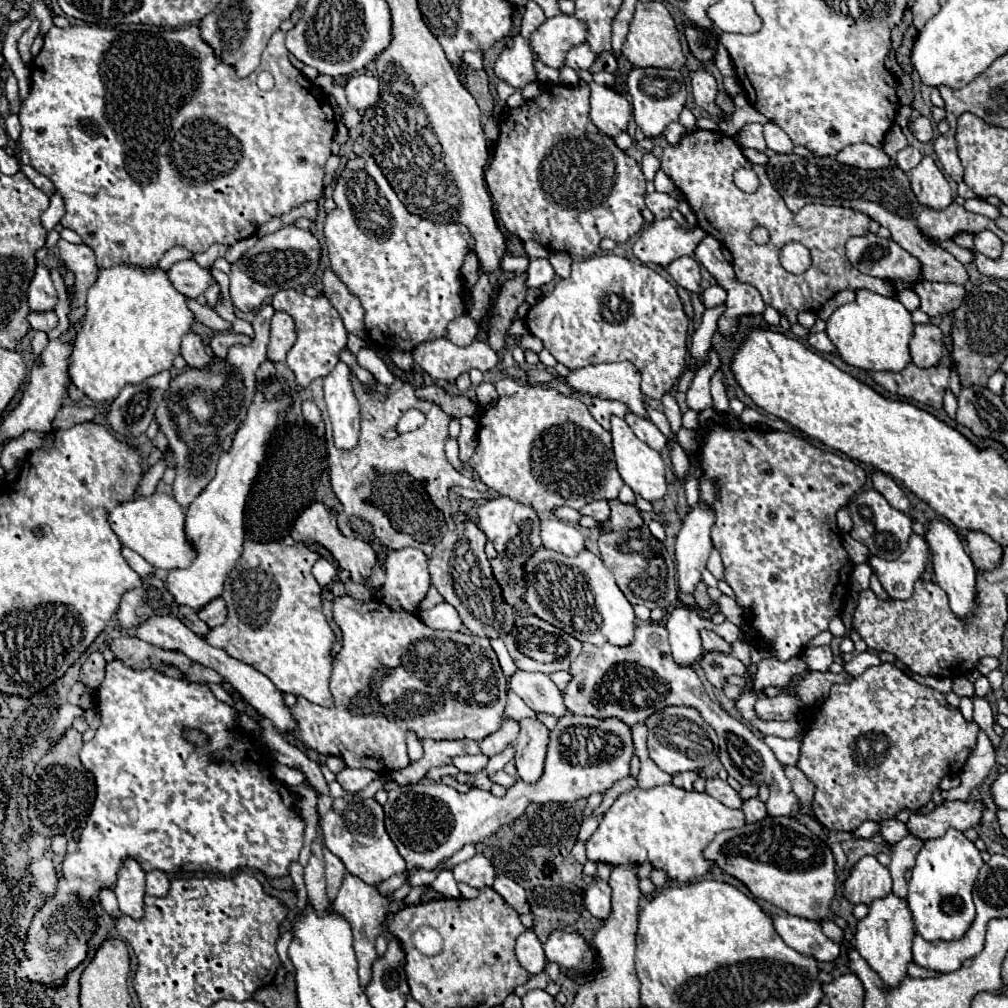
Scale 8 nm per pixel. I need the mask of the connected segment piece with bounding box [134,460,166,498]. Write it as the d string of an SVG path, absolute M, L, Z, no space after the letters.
M160 460L154 468L150 468L148 472L144 472L144 476L142 476L142 480L140 480L140 484L138 484L136 492L134 492L134 498L152 496L154 490L156 490L156 486L158 486L158 482L160 482L160 478L162 478L162 474L164 474L164 470L166 470L164 460Z

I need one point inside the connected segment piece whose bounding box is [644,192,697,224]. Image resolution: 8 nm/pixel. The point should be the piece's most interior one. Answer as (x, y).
(660, 204)

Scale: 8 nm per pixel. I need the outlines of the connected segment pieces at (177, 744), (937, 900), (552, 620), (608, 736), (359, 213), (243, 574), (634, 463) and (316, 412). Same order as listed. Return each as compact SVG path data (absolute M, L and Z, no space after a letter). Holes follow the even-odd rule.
M114 660L106 666L106 678L104 682L100 684L98 692L96 692L96 700L98 700L98 714L100 714L100 728L96 730L96 736L94 740L86 742L80 750L80 760L84 764L86 770L90 770L96 778L96 802L94 802L94 808L88 816L88 822L86 822L86 828L82 830L80 834L80 850L76 854L66 854L64 862L62 862L62 878L58 880L58 892L52 900L48 900L42 910L38 910L38 914L34 916L32 920L32 926L28 930L28 942L26 942L26 954L24 958L20 960L18 968L16 968L16 976L18 978L28 978L28 980L34 980L34 982L40 982L40 984L46 984L46 986L58 986L64 982L64 976L76 968L84 956L86 956L86 950L88 950L88 940L90 936L94 934L96 930L96 916L94 916L94 908L90 906L90 898L94 894L98 894L98 890L102 886L108 886L112 888L114 880L116 880L116 872L120 868L120 864L114 864L114 856L118 862L122 862L126 856L132 856L136 858L142 868L148 872L148 870L162 870L162 872L178 872L180 866L186 866L186 864L196 864L202 872L220 872L220 874L228 874L236 868L242 868L242 866L248 866L248 868L256 868L260 870L262 874L266 876L272 876L272 878L278 878L278 876L286 876L288 874L288 866L298 860L298 854L302 850L302 838L304 838L304 820L302 816L294 810L294 796L290 794L290 790L276 782L270 774L270 768L268 768L268 758L262 754L262 750L258 750L258 744L252 742L238 726L238 718L236 718L236 710L228 704L222 704L220 700L216 700L216 696L210 692L208 686L200 686L200 684L190 684L190 682L184 682L184 680L174 680L174 678L168 678L168 676L162 676L160 672L154 672L154 670L132 670L132 668L126 668L122 662ZM186 728L200 728L202 732L208 734L208 744L204 748L194 748L192 744L184 742L182 740L182 730Z
M950 828L942 838L926 840L922 844L908 882L908 906L916 932L924 940L956 940L968 930L974 920L972 888L982 864L982 854L974 842L954 828Z
M538 548L524 564L524 604L532 614L548 620L548 624L576 636L580 642L602 646L606 642L626 646L634 638L636 616L632 604L620 592L612 572L590 550L574 558L548 548Z
M566 714L558 718L556 728L550 732L542 778L534 784L518 780L512 788L508 788L504 798L496 798L490 792L478 788L460 794L442 782L418 782L390 788L388 802L384 804L386 832L406 860L406 870L380 882L376 886L378 892L392 892L406 884L412 870L434 870L442 860L452 858L464 844L482 842L500 826L520 818L528 804L576 802L580 798L588 798L594 792L604 794L616 780L630 774L632 756L632 732L624 722L616 718L596 720L588 716Z
M368 152L346 162L336 180L332 198L336 208L324 222L330 266L350 288L350 292L360 298L366 310L364 322L370 338L380 346L402 350L412 350L420 342L442 338L448 322L466 312L460 268L472 242L468 228L464 224L436 224L408 212Z
M244 542L244 552L236 564L236 568L228 574L224 582L224 594L228 606L228 620L220 628L212 628L206 636L206 642L214 648L222 648L228 656L250 664L264 676L272 680L272 684L280 692L290 692L294 696L302 696L318 706L332 706L332 694L328 690L328 678L332 670L332 644L334 632L322 614L320 594L316 578L312 576L312 566L318 562L320 554L310 550L308 544L286 546L284 542Z
M612 416L610 420L612 428L610 428L610 434L612 434L612 446L614 446L614 458L616 458L616 466L618 466L618 472L622 476L622 480L636 492L640 494L642 498L654 502L654 500L660 500L664 494L666 494L666 482L664 482L664 460L660 458L660 454L656 450L650 450L650 446L646 446L644 442L640 442L636 438L636 434L632 432L632 428L626 424L624 418L618 418L618 416Z
M314 400L302 402L302 414L304 414L304 420L310 424L316 424L320 420L320 408L314 404Z

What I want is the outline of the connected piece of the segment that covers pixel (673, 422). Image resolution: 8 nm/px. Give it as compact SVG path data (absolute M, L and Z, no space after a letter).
M664 394L662 396L662 404L664 404L664 414L670 422L670 430L672 430L672 436L678 434L678 430L682 428L682 412L676 404L676 400L670 396L670 394Z

